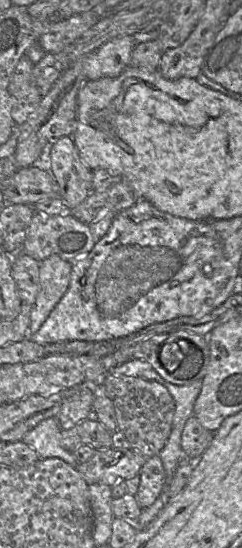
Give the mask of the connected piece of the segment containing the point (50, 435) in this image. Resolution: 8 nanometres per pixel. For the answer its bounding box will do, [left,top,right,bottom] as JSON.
[23,417,80,468]

